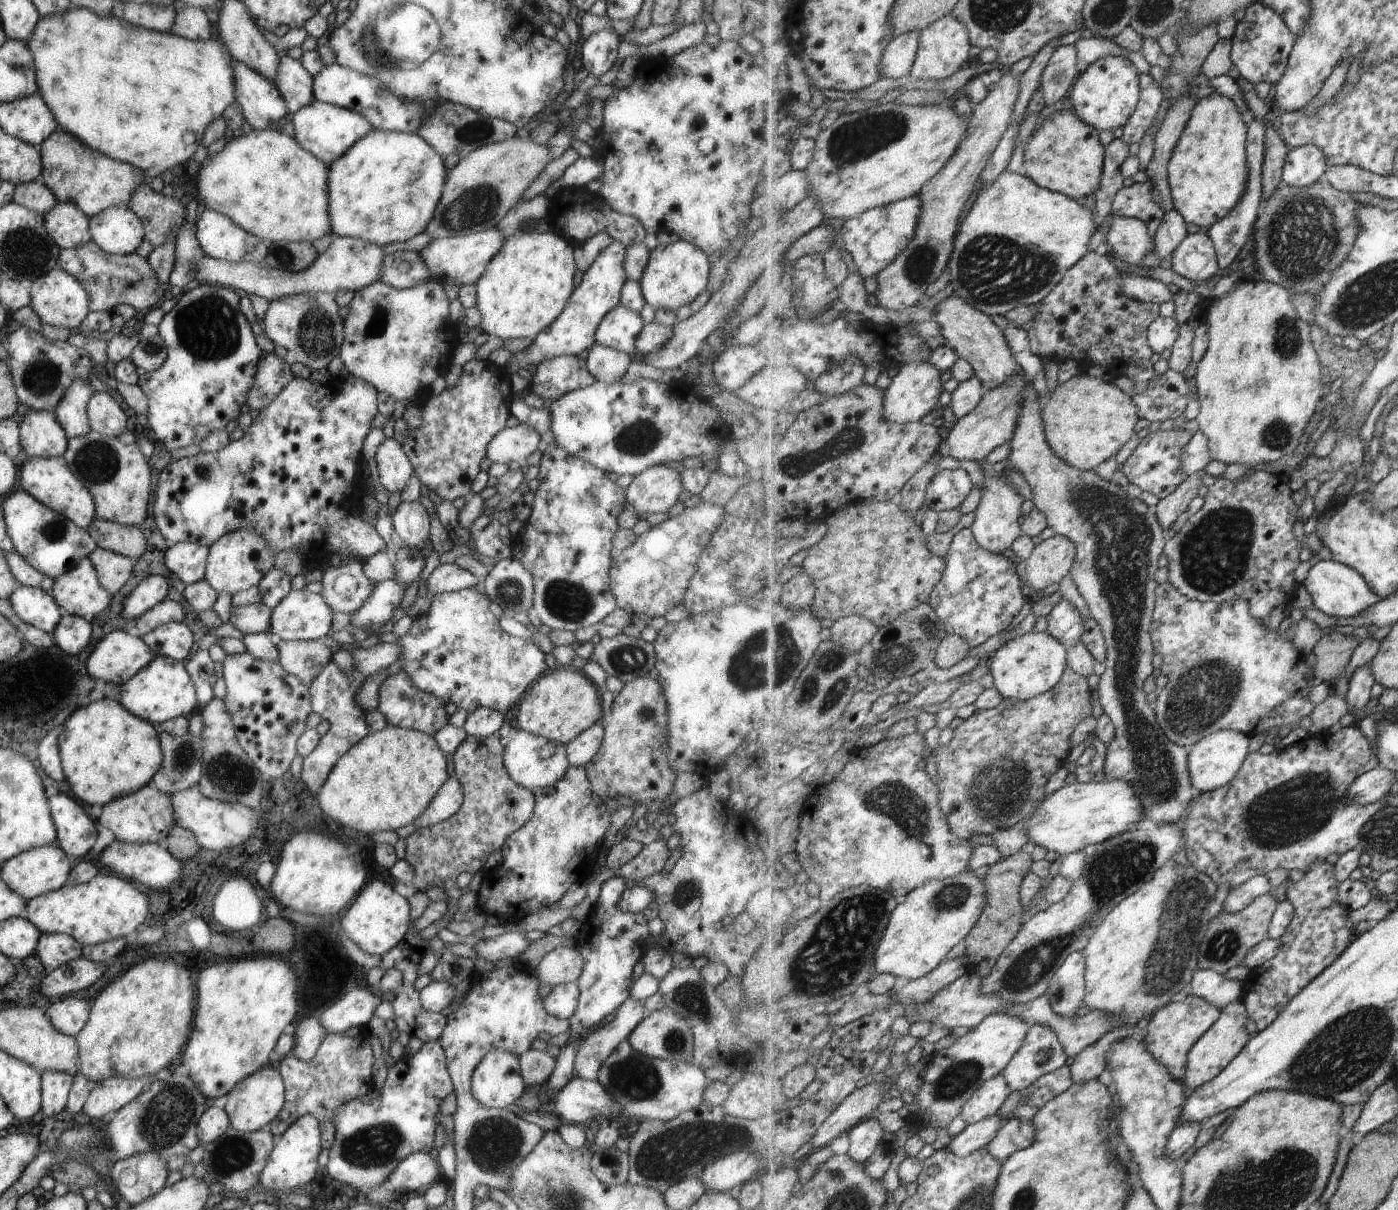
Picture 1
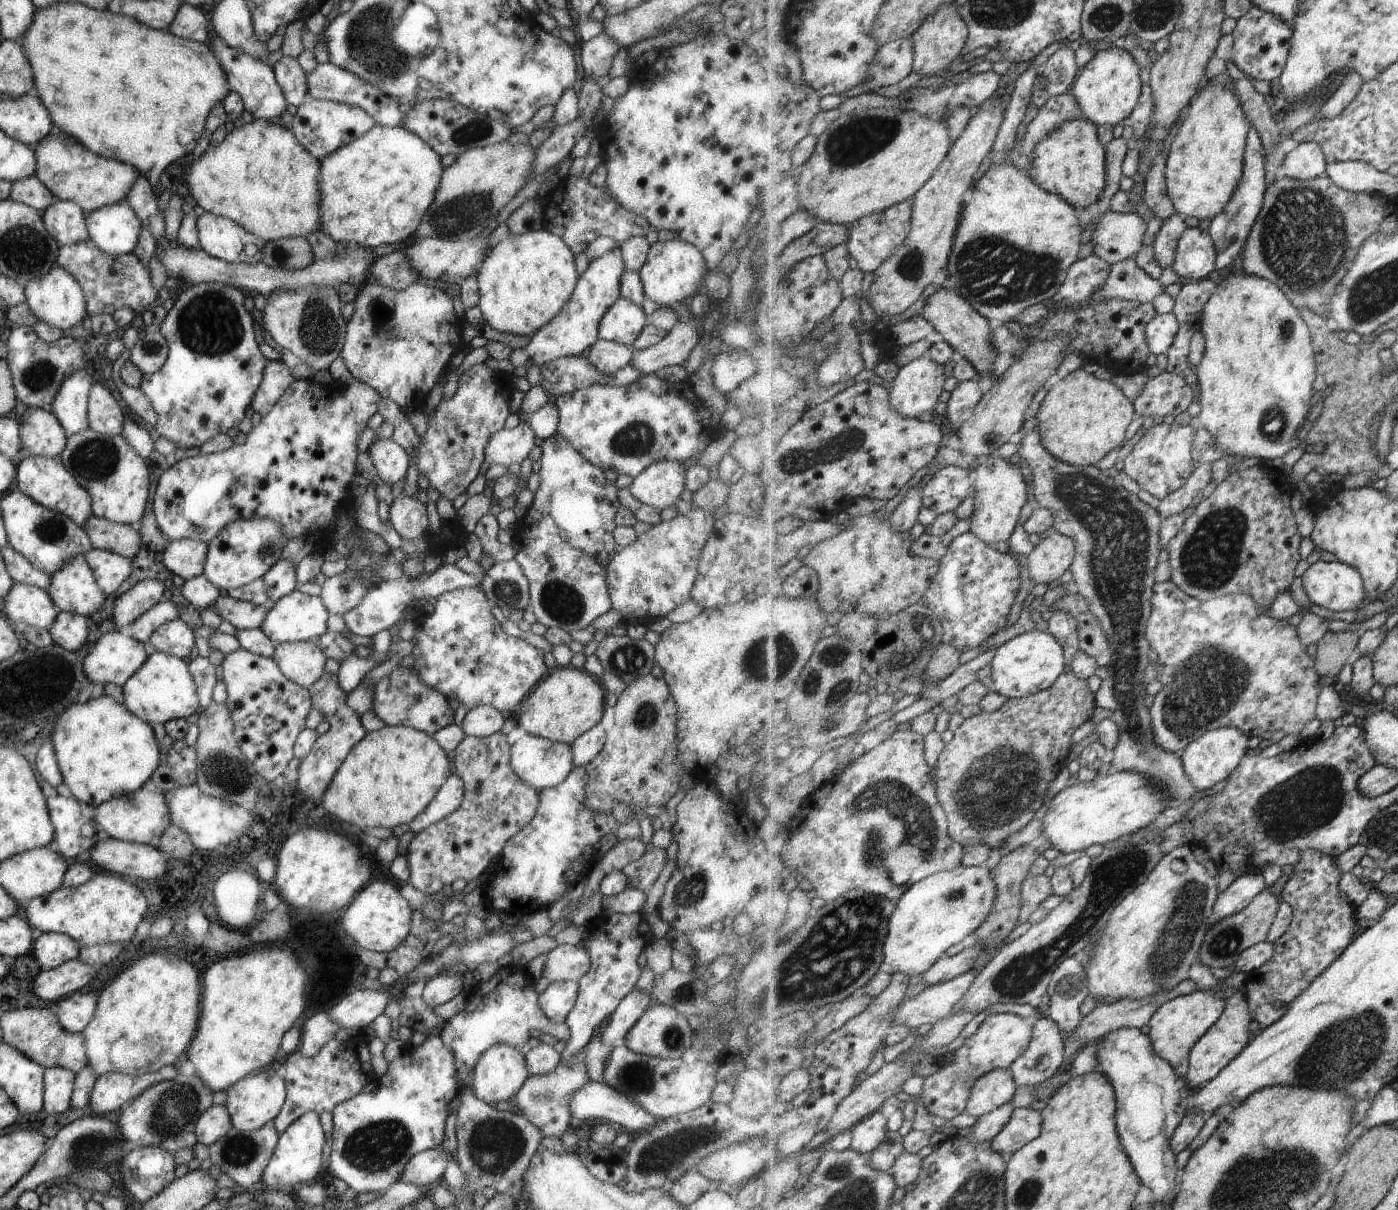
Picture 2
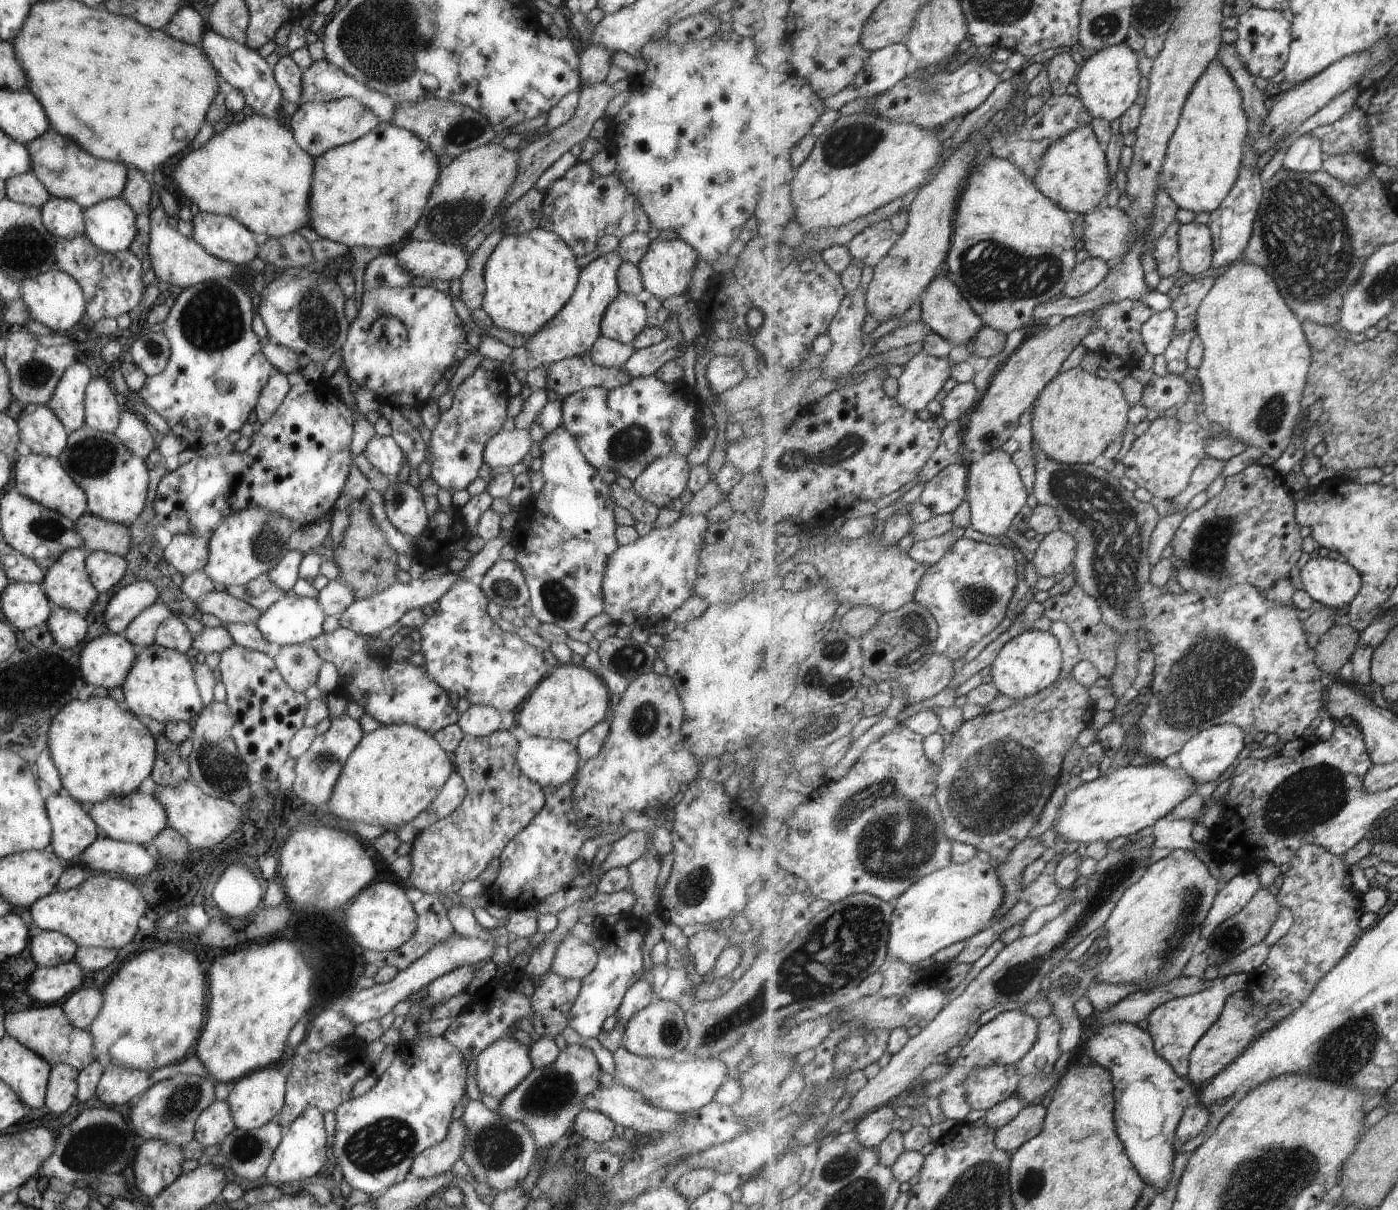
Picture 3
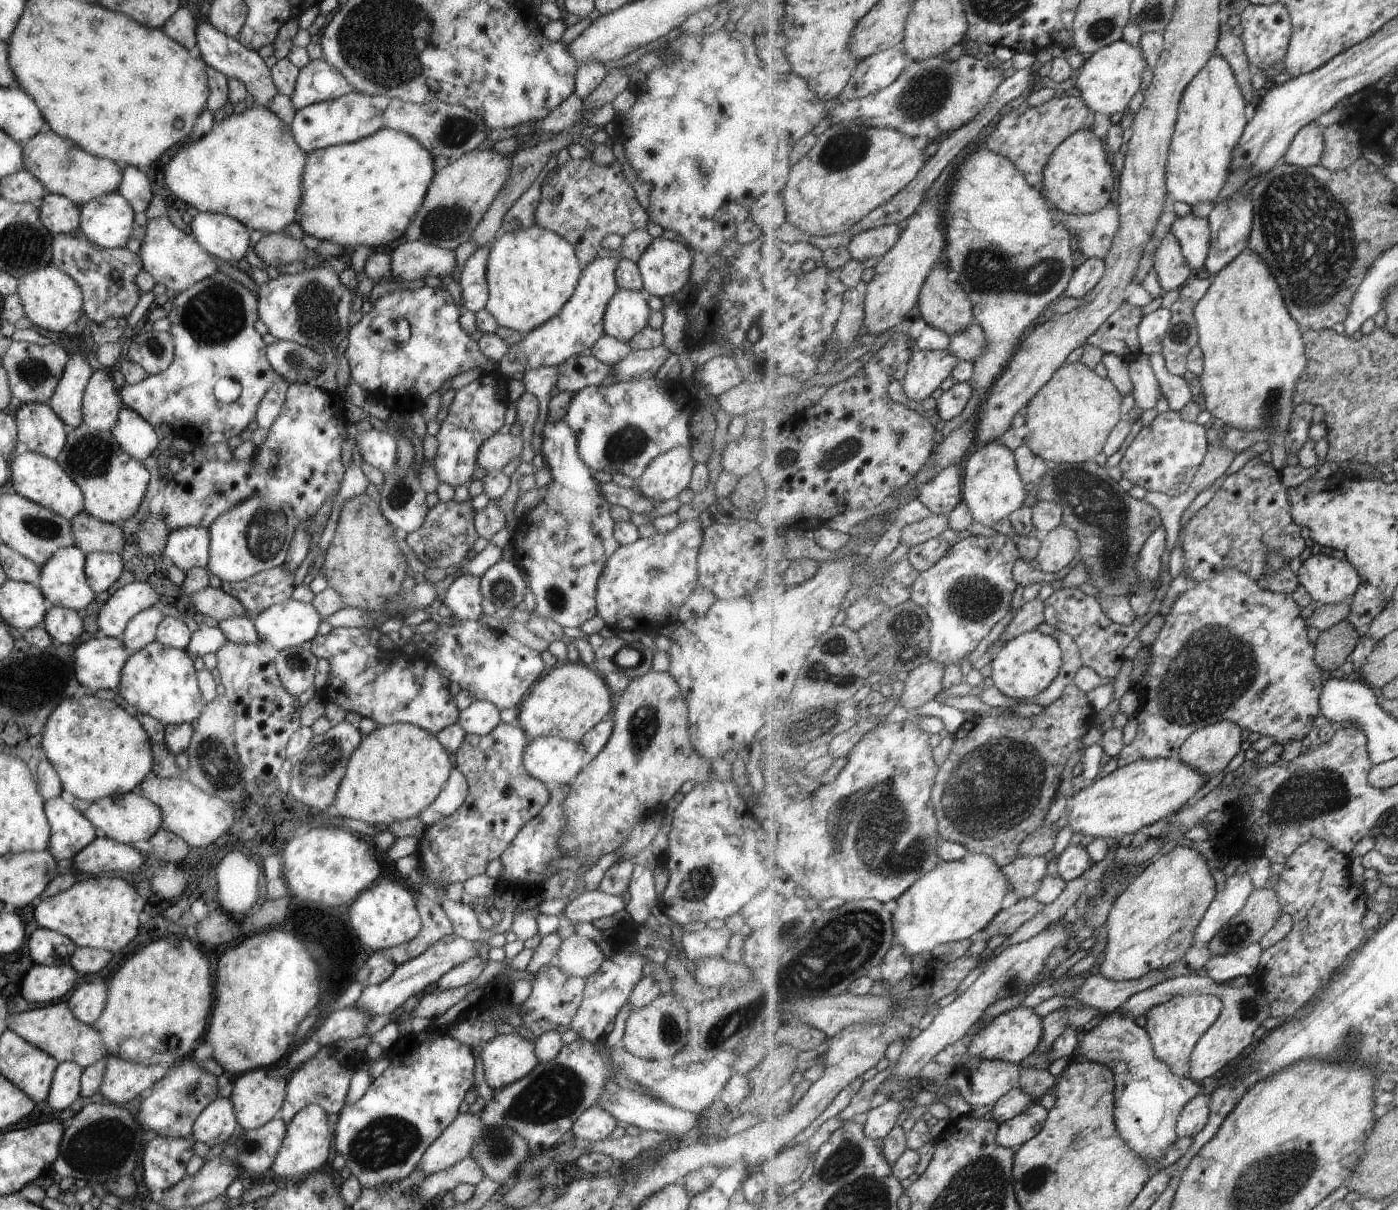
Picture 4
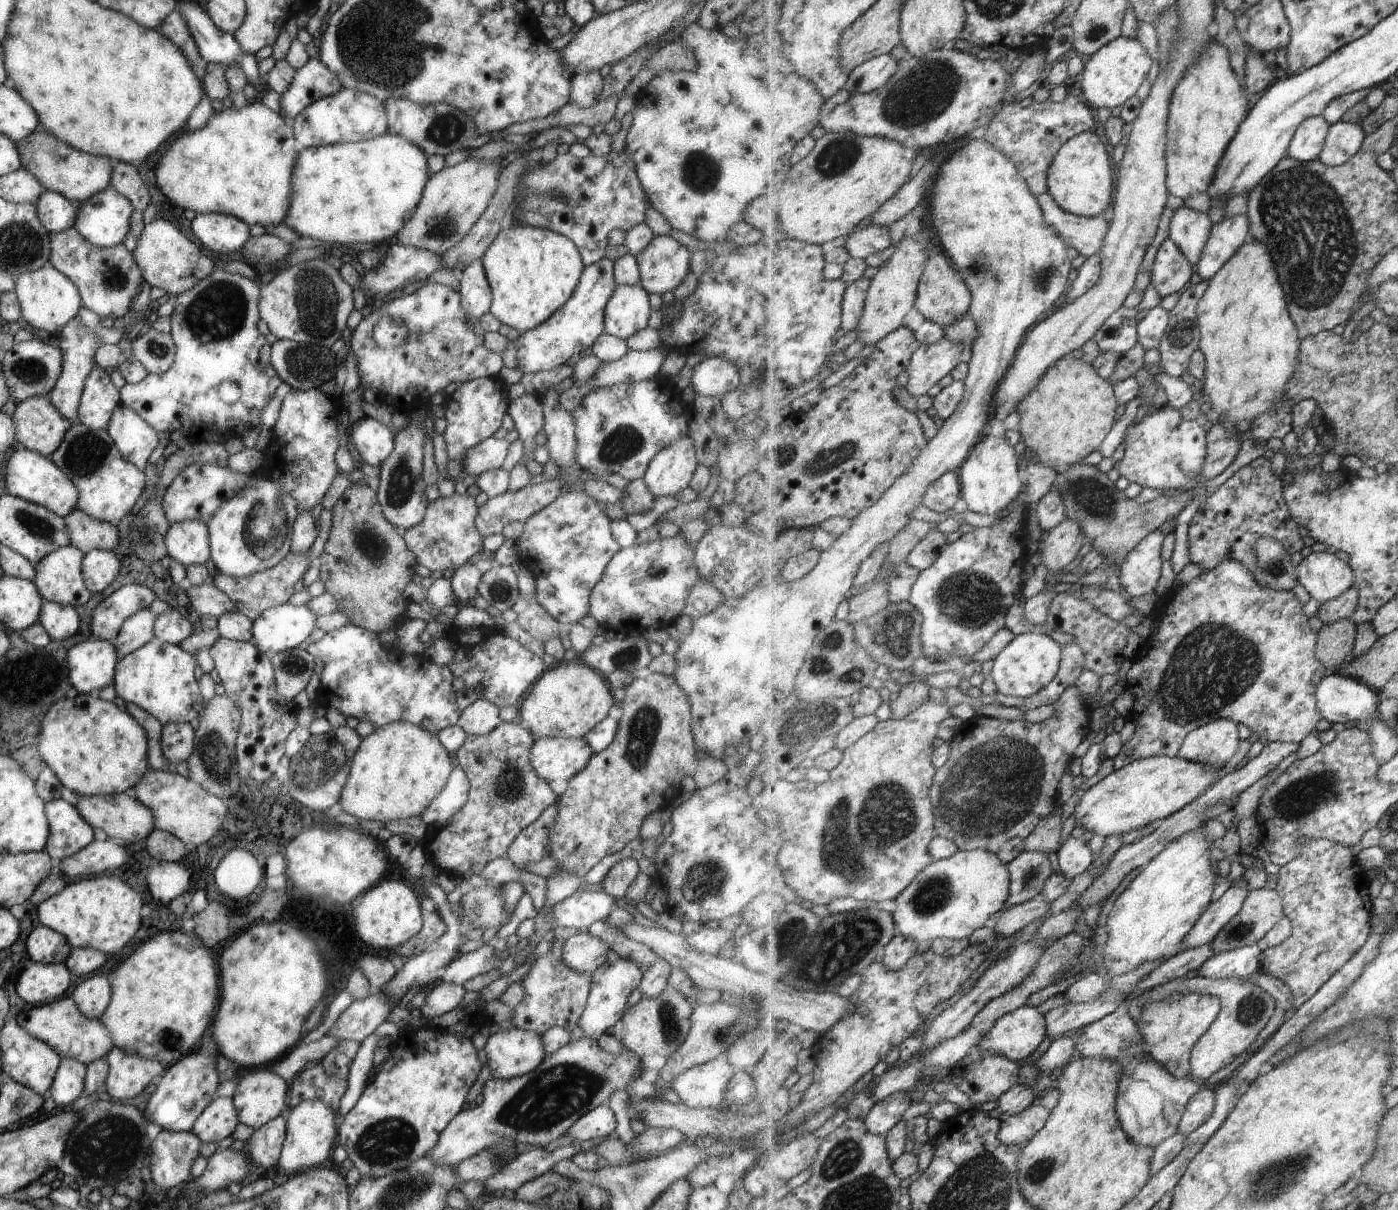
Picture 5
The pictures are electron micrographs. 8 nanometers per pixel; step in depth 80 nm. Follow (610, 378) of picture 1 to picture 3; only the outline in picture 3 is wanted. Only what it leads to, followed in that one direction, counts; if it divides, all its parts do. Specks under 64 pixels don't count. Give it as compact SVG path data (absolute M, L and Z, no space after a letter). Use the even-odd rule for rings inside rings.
M600 336L593 342L588 355L597 366L615 368L621 367L633 352L634 349L631 343L619 343Z

